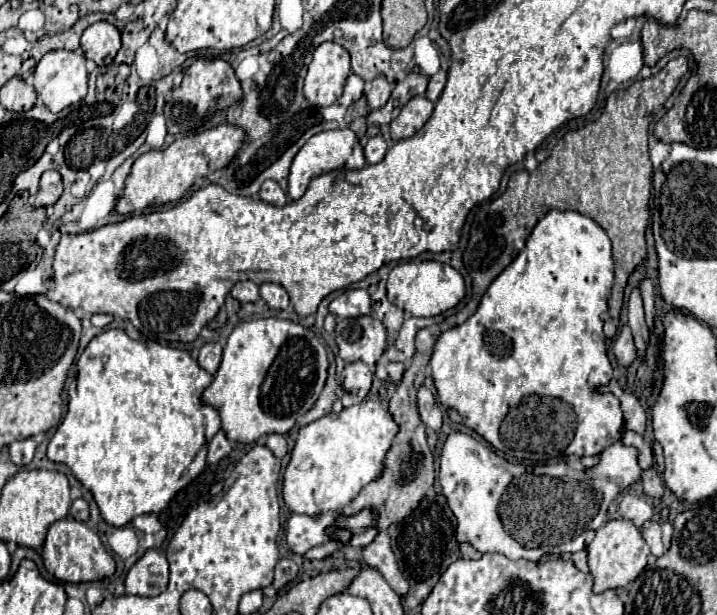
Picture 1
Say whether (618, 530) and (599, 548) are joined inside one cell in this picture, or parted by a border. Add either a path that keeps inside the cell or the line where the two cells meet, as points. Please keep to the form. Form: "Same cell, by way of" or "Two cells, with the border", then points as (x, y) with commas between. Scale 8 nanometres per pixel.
Same cell, by way of (603, 532)

